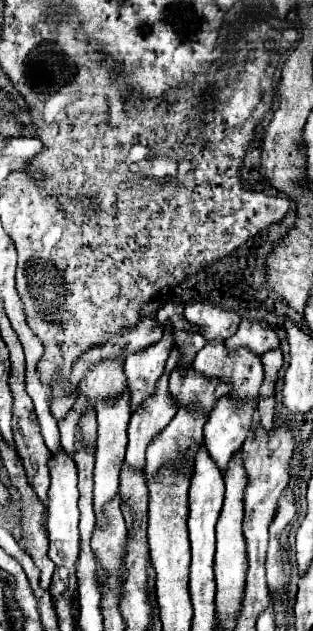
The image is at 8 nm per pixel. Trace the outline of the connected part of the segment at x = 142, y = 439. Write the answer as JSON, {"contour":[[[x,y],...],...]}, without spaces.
{"contour":[[[170,351],[170,357],[166,361],[166,371],[162,373],[162,379],[158,379],[158,389],[154,389],[154,395],[138,407],[138,411],[132,413],[130,425],[128,425],[128,451],[126,461],[134,467],[146,465],[146,447],[152,441],[154,435],[158,435],[170,419],[176,415],[178,407],[170,403],[170,395],[166,395],[166,379],[170,371],[178,365],[178,351]]]}

